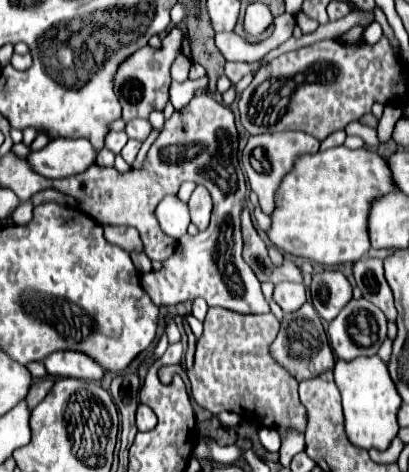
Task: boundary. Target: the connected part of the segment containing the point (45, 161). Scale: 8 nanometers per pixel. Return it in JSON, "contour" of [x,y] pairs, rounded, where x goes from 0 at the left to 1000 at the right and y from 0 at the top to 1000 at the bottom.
{"contour":[[[130,294],[100,320],[81,320],[66,341],[105,375],[169,375],[203,367],[237,341],[242,320],[213,294]]]}

